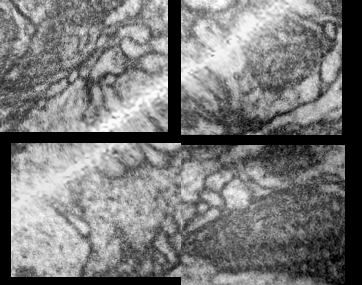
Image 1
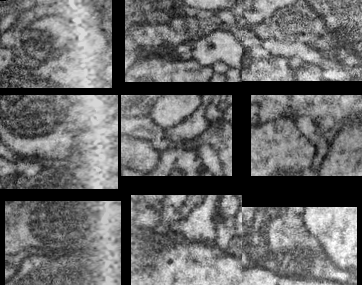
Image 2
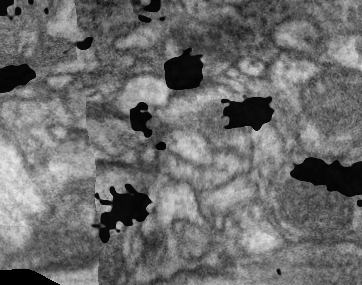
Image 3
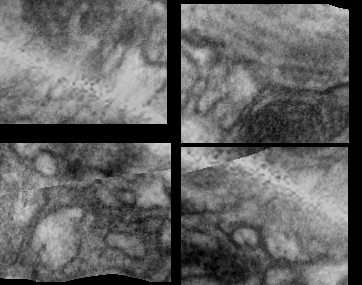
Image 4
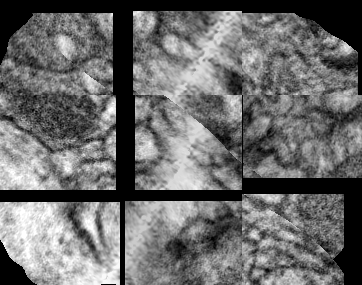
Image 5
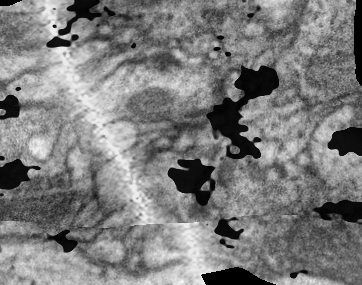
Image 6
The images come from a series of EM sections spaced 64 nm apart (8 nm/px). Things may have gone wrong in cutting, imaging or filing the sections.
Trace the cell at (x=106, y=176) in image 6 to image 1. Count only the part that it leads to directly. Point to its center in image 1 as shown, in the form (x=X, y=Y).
(x=188, y=179)

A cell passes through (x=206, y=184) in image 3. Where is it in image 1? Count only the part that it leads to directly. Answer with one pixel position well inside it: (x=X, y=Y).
(x=122, y=214)

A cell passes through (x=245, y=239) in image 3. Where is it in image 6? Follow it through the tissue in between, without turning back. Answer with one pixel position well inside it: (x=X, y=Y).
(x=105, y=249)

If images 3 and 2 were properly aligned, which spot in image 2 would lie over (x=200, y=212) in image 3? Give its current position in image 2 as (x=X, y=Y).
(x=153, y=169)

